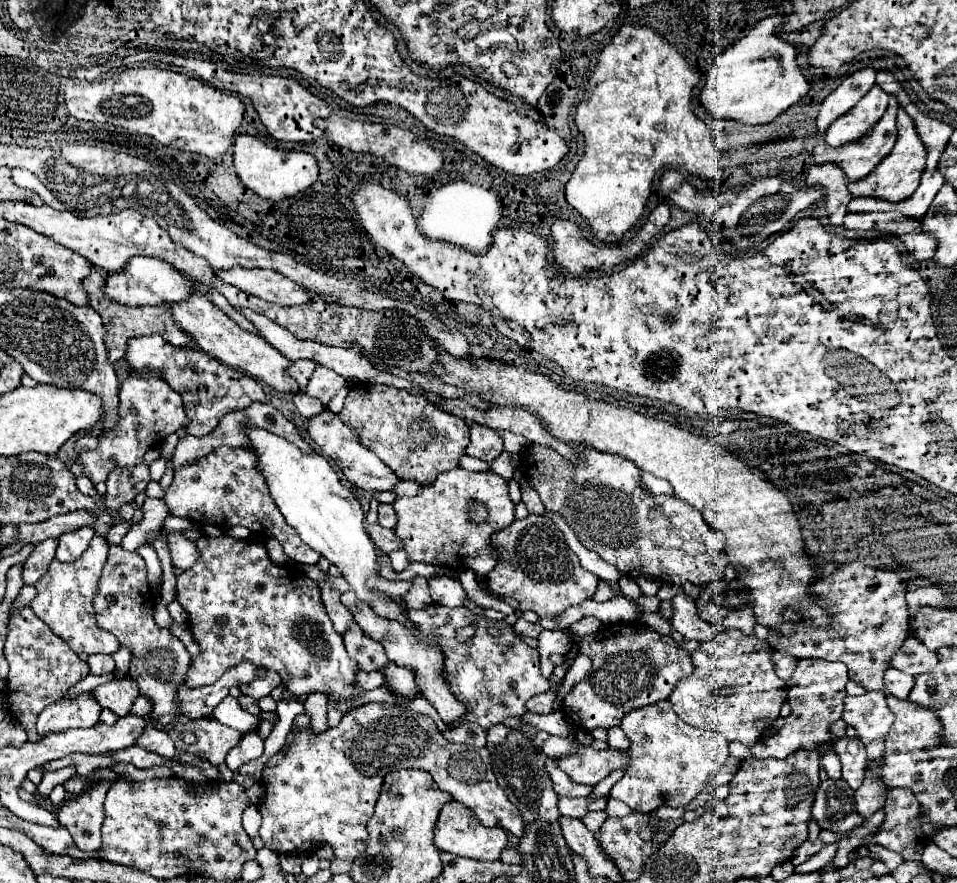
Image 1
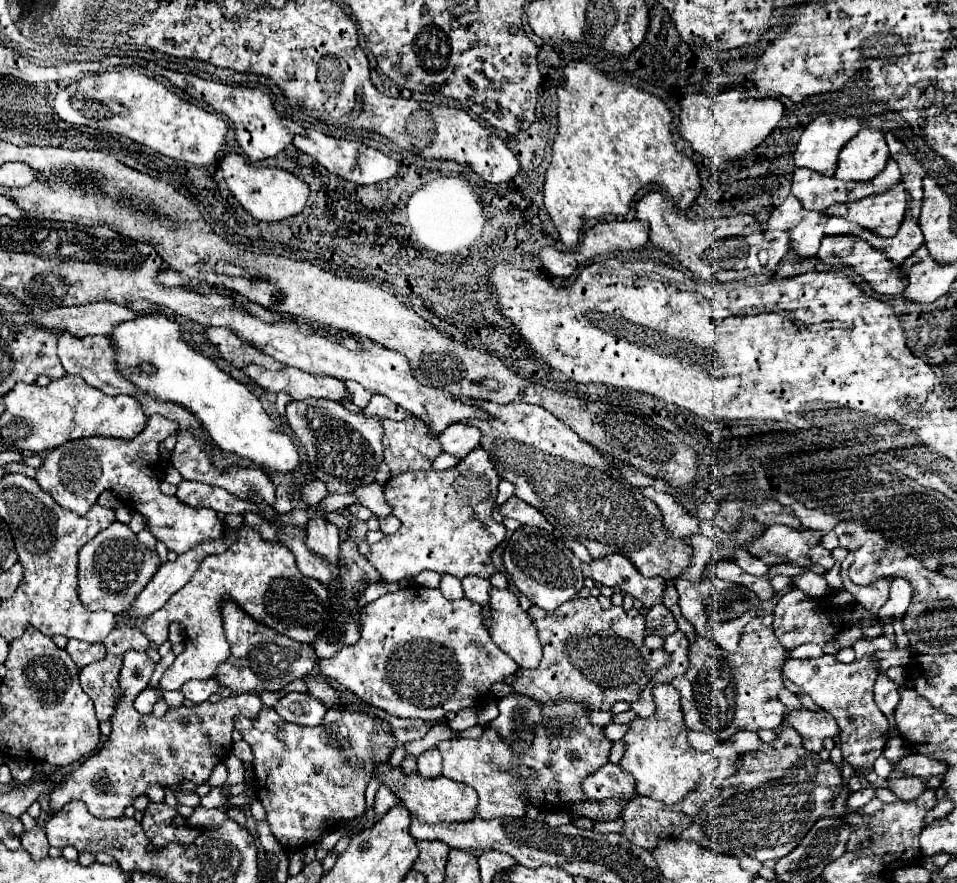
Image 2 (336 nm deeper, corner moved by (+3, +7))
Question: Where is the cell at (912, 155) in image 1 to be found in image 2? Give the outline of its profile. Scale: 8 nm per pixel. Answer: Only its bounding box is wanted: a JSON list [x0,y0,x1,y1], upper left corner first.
[825,182,905,238]

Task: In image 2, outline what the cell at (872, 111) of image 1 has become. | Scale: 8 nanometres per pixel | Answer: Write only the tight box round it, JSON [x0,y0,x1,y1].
[835,128,889,182]

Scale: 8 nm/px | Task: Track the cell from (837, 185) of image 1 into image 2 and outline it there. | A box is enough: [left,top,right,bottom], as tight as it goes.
[763,196,825,258]

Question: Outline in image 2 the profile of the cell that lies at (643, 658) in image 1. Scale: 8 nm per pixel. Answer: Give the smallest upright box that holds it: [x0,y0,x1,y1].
[511,596,669,710]

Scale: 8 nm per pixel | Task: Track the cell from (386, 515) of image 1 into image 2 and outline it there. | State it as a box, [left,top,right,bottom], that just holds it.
[379,516,401,534]

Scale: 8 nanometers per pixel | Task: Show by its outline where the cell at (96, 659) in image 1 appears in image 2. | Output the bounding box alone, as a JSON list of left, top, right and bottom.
[65,638,105,668]

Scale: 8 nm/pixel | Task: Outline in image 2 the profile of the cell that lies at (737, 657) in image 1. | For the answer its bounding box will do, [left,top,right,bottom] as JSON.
[671,618,785,740]

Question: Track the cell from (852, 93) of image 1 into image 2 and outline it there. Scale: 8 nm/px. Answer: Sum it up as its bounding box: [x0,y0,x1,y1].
[795,114,861,176]

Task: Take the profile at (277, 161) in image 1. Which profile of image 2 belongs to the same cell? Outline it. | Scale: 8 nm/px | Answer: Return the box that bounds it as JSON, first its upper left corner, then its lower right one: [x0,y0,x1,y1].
[221,154,309,222]

